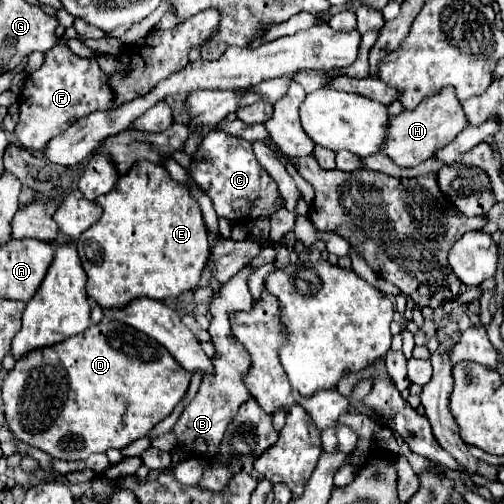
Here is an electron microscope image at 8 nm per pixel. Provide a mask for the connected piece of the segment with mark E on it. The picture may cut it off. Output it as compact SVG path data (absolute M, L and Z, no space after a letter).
M136 163L126 175L118 179L114 189L100 195L96 201L102 207L102 217L86 229L78 241L78 255L82 267L88 275L86 293L102 309L122 309L138 297L150 297L156 301L166 301L168 297L178 297L184 291L196 289L210 257L208 229L202 219L198 203L190 197L186 187L174 183L168 171L158 163Z

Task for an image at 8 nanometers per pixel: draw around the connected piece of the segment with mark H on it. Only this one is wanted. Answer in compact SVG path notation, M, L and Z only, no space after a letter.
M444 87L440 93L422 99L422 103L414 111L402 111L396 117L388 119L386 139L380 147L380 153L388 155L398 167L416 167L422 161L434 157L438 149L454 141L454 137L466 127L466 117L462 115L462 107L454 95L452 87Z

